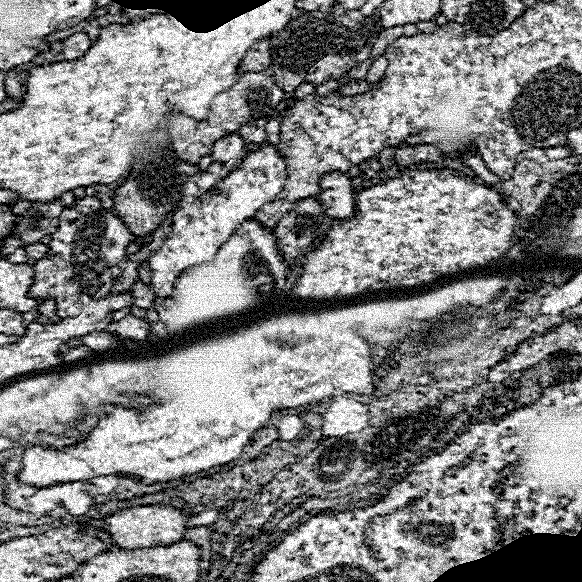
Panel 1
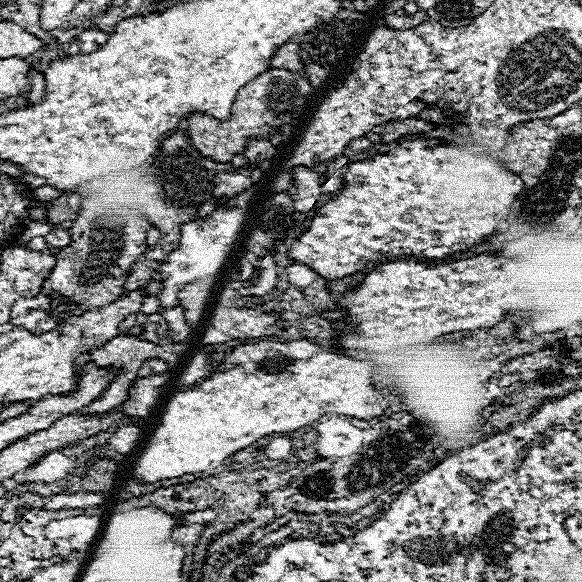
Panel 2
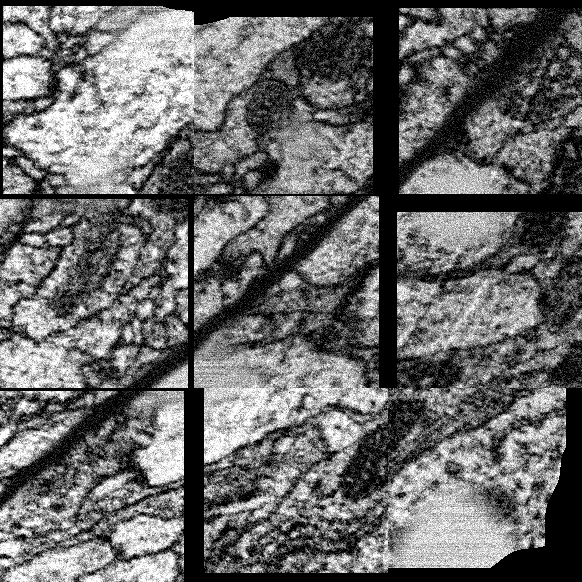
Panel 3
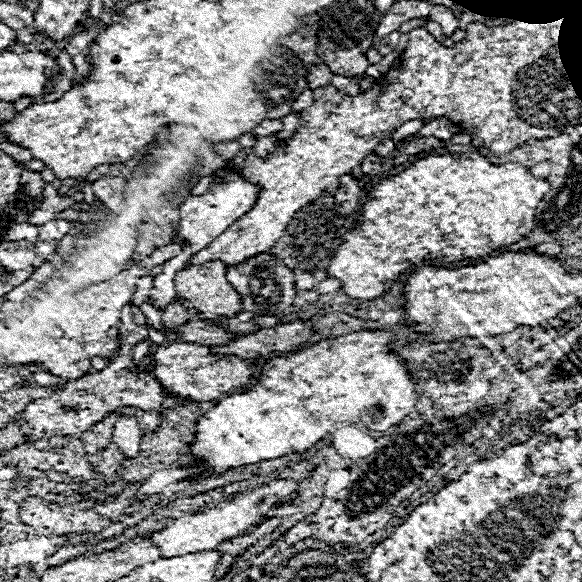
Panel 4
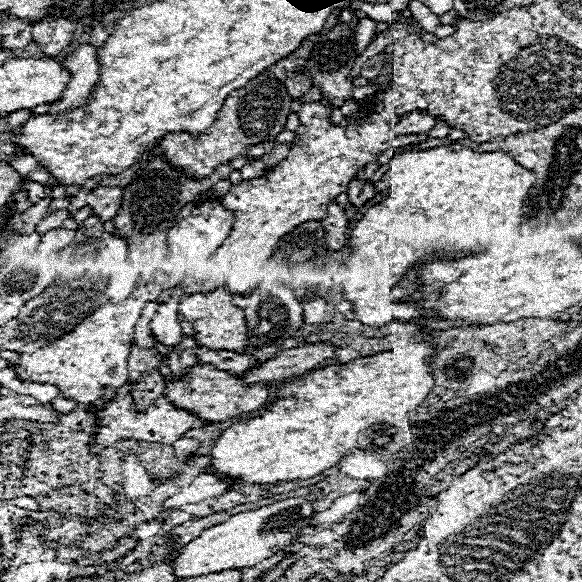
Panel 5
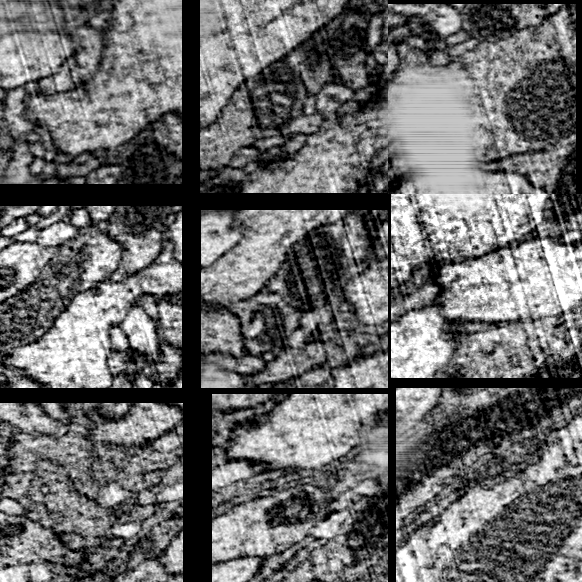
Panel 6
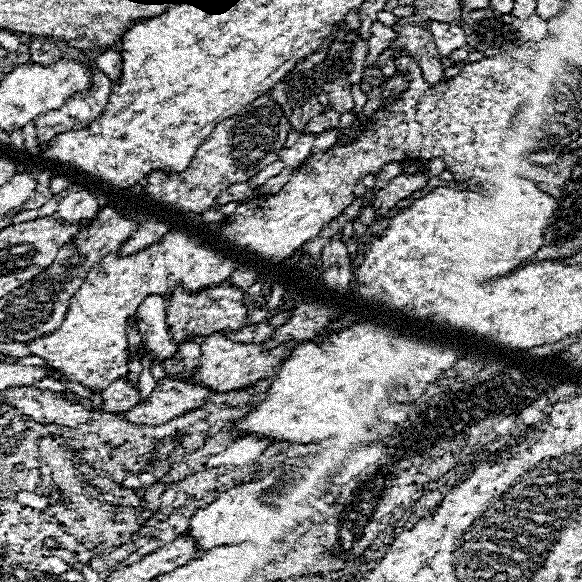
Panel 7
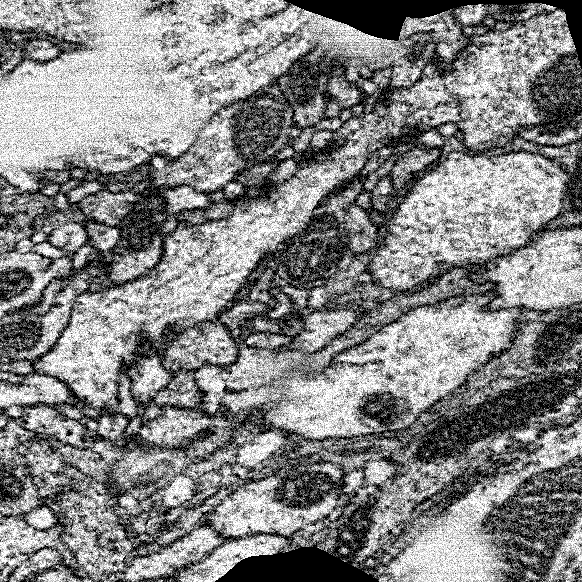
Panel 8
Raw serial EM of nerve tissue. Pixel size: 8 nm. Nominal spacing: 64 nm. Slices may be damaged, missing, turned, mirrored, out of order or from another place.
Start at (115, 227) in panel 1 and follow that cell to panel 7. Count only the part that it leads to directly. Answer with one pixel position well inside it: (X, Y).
(39, 307)

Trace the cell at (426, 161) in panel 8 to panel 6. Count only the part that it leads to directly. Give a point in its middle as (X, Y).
(398, 166)

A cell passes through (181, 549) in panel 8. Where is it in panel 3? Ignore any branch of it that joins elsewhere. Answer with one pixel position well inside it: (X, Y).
(52, 572)

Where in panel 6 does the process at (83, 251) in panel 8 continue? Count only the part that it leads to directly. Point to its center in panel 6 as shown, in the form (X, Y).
(80, 218)

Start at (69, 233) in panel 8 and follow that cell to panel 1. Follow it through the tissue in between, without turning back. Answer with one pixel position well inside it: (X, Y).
(34, 251)

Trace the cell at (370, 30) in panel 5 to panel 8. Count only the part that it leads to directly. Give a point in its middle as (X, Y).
(353, 70)

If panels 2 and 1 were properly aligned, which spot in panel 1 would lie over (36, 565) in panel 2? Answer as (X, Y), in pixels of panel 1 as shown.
(30, 537)

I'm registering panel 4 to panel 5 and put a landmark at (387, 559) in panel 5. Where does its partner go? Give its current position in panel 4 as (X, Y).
(381, 536)

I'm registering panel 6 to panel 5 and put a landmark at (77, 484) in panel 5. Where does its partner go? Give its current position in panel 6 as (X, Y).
(53, 482)

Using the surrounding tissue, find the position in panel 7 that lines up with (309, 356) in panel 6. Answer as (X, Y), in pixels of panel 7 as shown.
(310, 315)

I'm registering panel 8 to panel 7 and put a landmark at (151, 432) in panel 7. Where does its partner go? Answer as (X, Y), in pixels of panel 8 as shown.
(144, 451)

